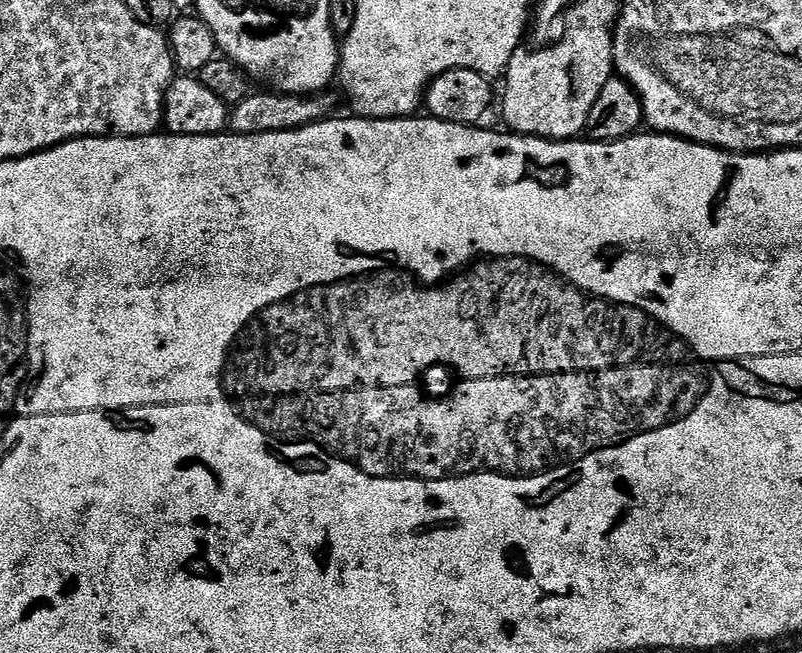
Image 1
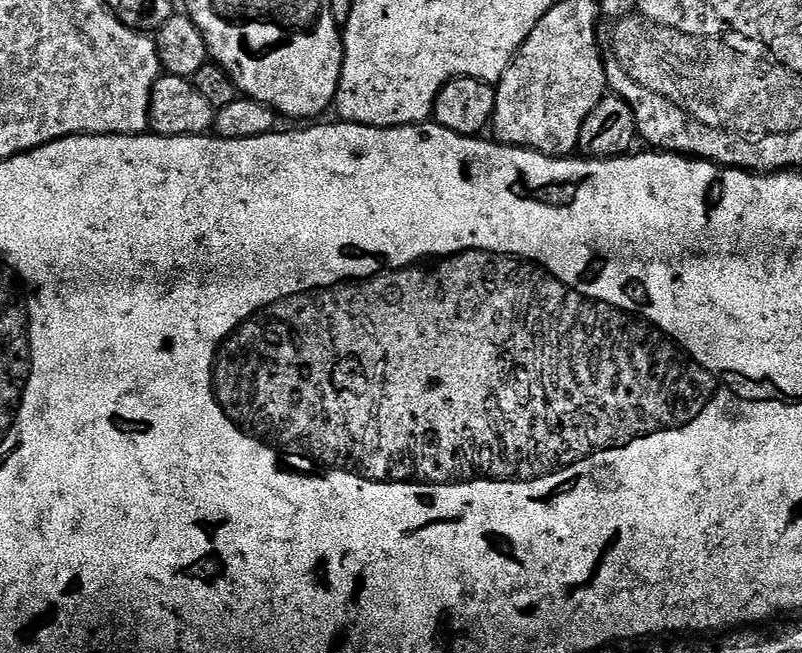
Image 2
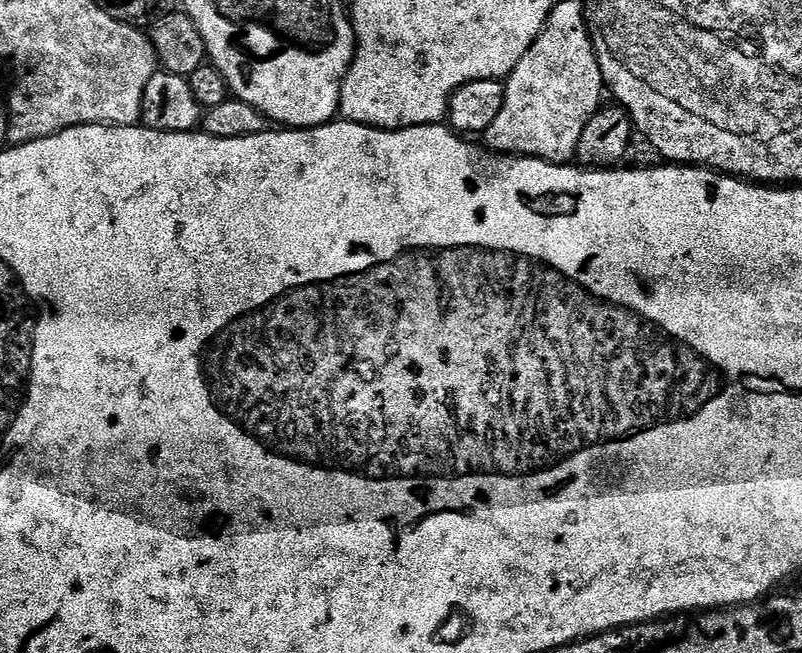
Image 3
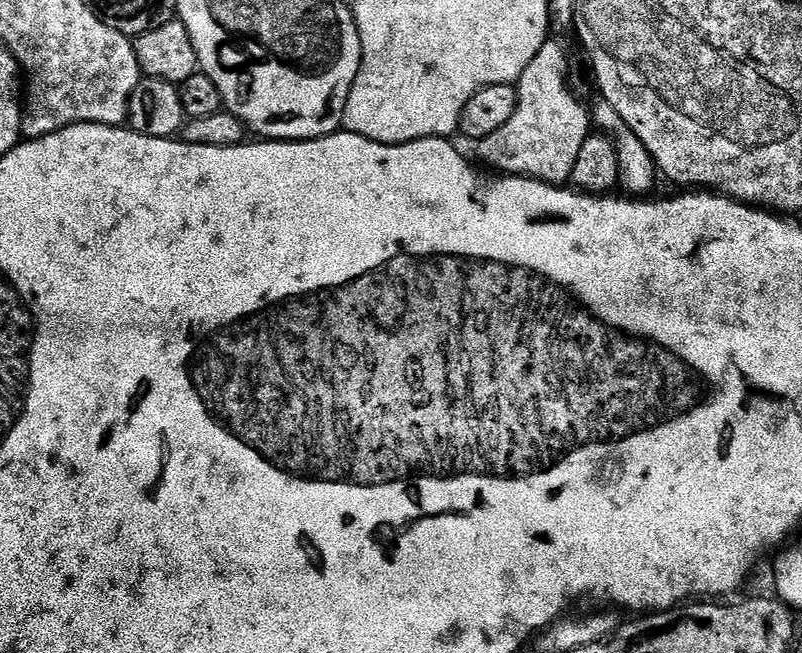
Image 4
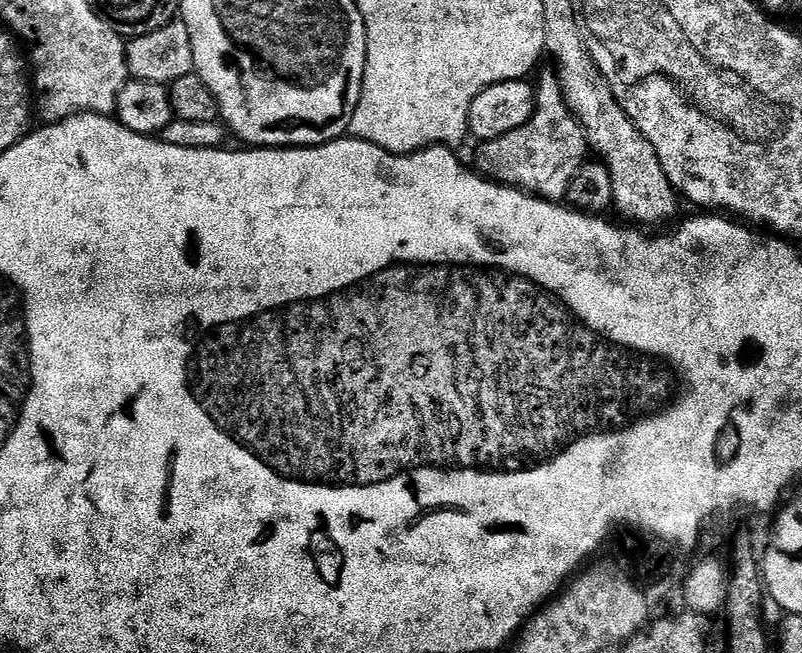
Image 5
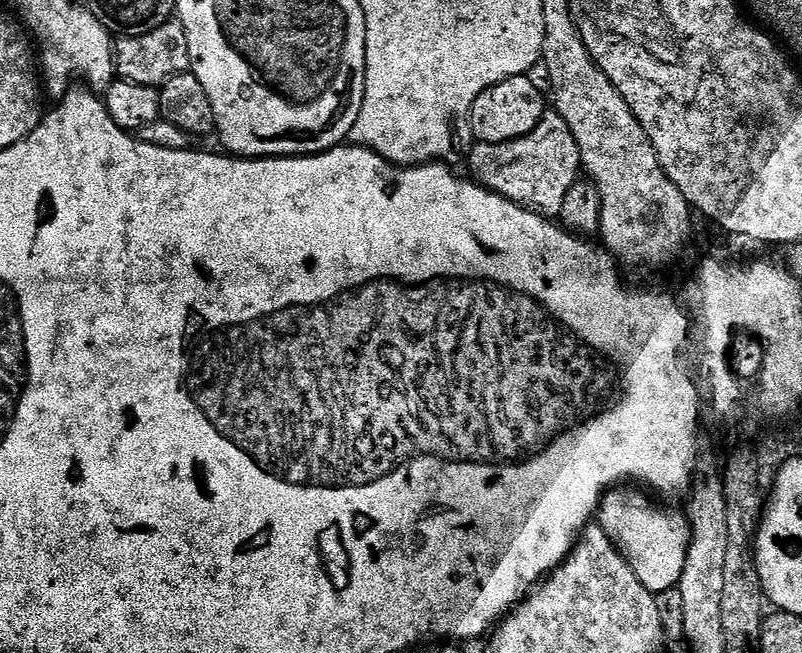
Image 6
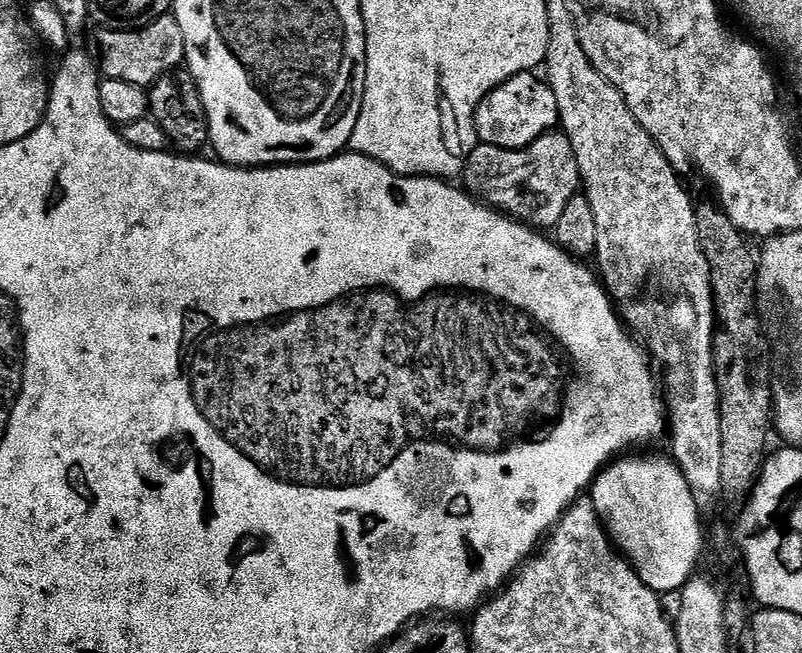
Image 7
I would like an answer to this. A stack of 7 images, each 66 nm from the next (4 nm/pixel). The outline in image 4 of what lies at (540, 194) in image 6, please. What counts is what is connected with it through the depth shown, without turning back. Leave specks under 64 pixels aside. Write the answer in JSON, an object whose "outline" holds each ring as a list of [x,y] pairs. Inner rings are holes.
{"outline":[[[550,38],[538,50],[534,62],[516,81],[516,109],[504,126],[475,145],[481,165],[497,168],[506,176],[530,176],[557,186],[571,181],[574,162],[582,151],[582,142],[590,134],[589,105],[580,104],[568,85],[568,56],[556,38]]]}

